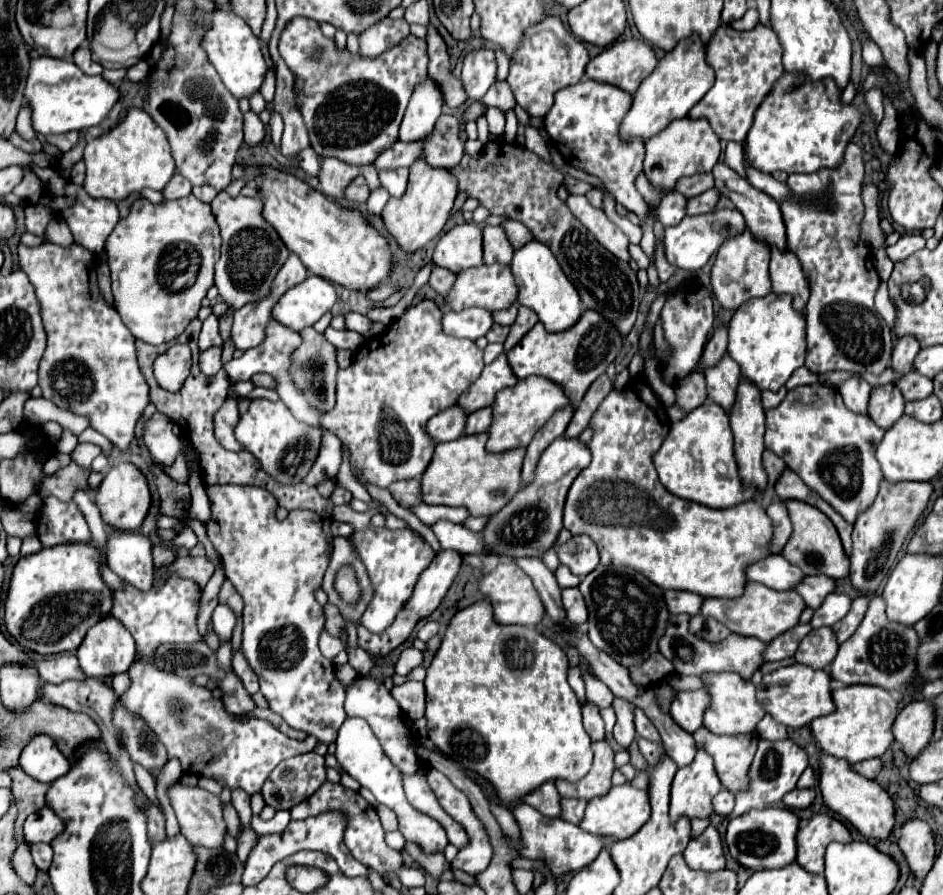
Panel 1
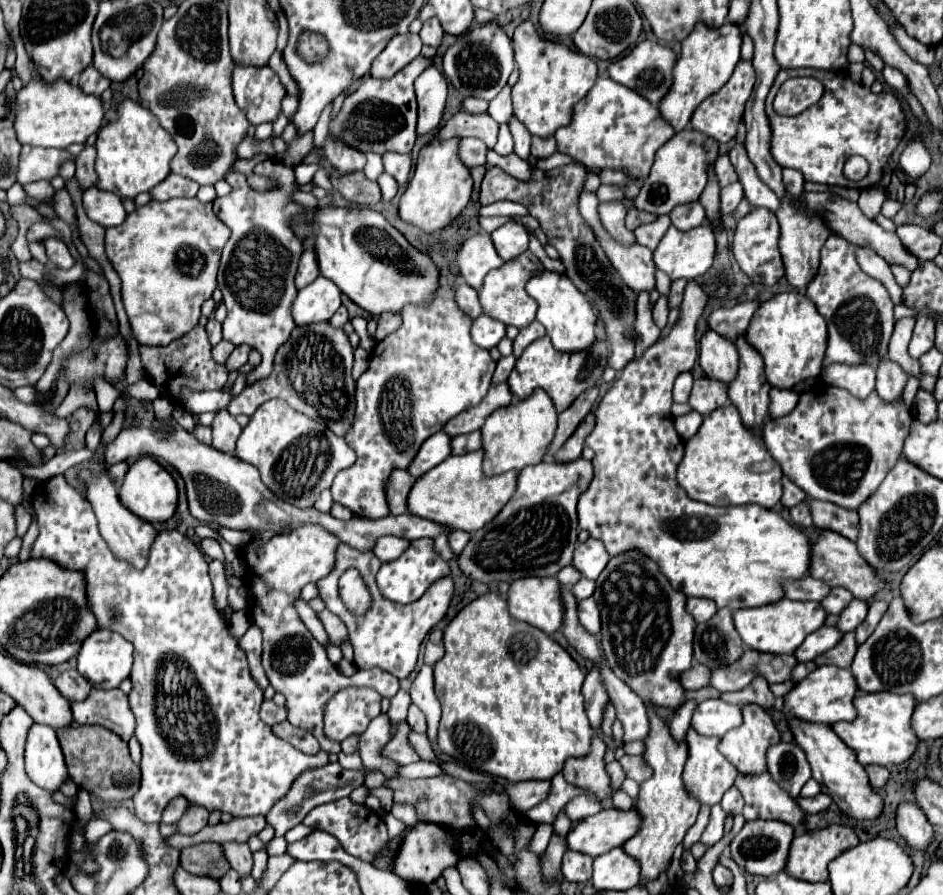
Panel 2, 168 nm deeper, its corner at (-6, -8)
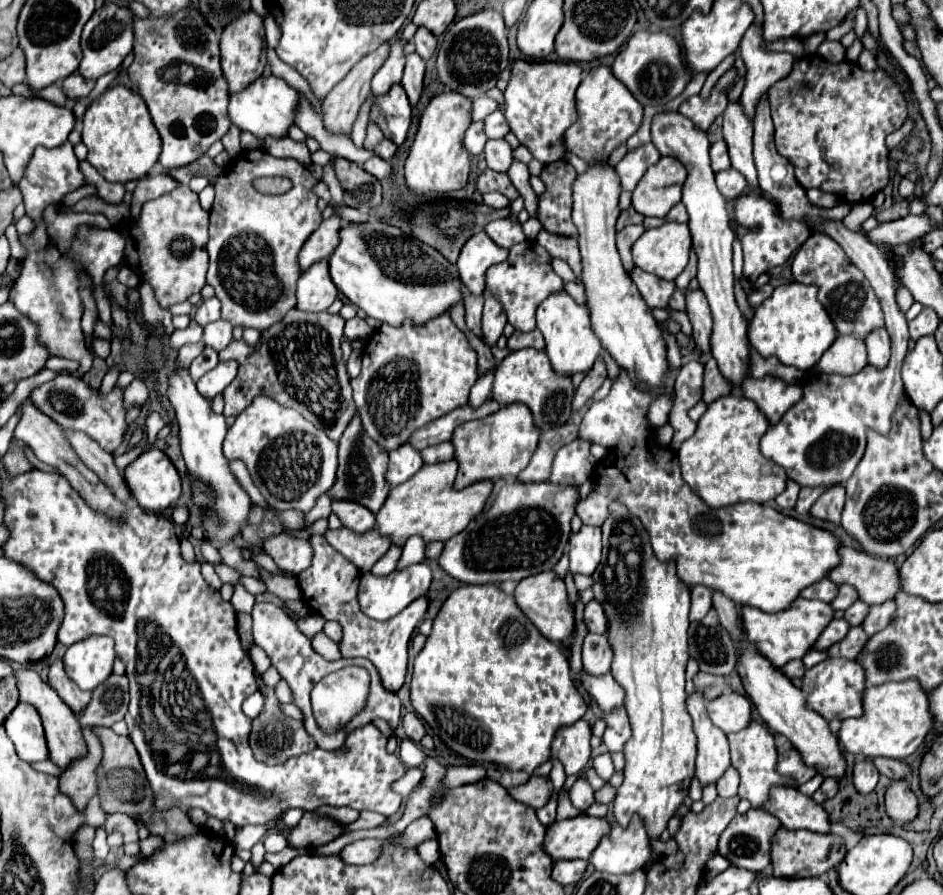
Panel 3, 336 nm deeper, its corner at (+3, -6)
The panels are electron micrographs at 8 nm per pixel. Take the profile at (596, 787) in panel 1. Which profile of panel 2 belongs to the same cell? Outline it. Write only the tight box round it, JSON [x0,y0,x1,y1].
[563,737,609,799]

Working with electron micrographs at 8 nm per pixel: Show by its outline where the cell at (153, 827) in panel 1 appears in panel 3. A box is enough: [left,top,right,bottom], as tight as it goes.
[80,675,128,727]

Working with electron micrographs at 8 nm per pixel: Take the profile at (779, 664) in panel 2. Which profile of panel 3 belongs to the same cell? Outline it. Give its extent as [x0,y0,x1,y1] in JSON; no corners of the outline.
[780,661,804,677]

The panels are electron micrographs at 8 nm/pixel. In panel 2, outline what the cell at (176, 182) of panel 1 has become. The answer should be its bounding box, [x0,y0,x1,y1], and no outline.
[151,173,199,201]

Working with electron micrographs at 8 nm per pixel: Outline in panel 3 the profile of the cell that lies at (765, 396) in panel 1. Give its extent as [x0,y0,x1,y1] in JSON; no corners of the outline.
[742,377,802,425]

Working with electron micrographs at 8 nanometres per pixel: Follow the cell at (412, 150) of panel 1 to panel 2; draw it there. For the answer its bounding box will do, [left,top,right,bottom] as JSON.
[439,111,499,147]

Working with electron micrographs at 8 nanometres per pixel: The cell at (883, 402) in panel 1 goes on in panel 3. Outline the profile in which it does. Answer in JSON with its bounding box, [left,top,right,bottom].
[866,329,890,369]

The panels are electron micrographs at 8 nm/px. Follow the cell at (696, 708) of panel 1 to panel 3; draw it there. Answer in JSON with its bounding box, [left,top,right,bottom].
[706,691,752,733]

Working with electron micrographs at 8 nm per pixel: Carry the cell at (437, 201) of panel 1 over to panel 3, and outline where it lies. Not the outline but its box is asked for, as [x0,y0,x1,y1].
[404,91,472,195]

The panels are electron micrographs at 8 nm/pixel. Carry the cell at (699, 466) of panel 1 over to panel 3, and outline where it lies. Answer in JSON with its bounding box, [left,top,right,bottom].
[678,395,786,507]

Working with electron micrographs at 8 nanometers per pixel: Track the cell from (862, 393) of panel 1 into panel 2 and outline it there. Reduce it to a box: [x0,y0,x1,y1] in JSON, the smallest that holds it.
[821,363,875,399]

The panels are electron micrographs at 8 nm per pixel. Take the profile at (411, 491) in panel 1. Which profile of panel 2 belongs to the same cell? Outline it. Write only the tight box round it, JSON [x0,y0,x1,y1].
[385,469,415,515]

